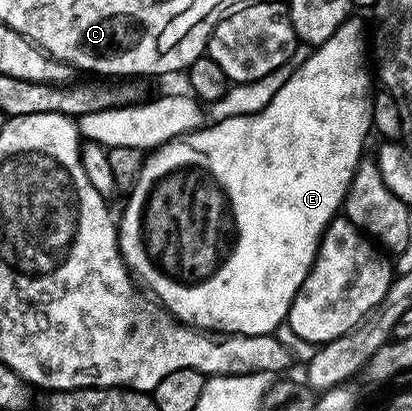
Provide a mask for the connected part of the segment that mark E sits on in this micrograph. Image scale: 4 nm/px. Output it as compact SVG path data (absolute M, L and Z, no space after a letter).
M349 17L342 25L338 25L338 29L334 33L334 37L330 37L330 41L321 43L319 47L313 50L312 56L308 58L302 66L298 67L295 73L288 78L286 85L282 85L282 89L278 89L278 93L274 93L274 97L270 101L270 105L266 105L266 109L262 109L253 115L246 117L230 117L221 123L209 122L198 131L191 131L188 135L183 135L177 139L171 139L169 143L163 143L161 147L155 148L145 158L144 163L139 169L138 178L135 180L136 188L132 191L132 196L128 199L128 204L124 207L124 212L118 215L118 234L120 237L120 252L124 258L124 264L133 279L145 292L151 293L156 302L160 306L165 307L174 318L179 319L181 323L197 328L205 333L219 333L220 335L243 335L245 333L272 333L276 328L281 326L288 318L288 310L294 301L294 297L298 293L298 289L302 289L302 281L306 281L306 277L310 273L310 269L316 260L316 254L320 248L320 239L324 235L324 231L330 225L330 221L337 218L341 214L344 198L350 189L350 181L354 177L356 167L360 163L362 156L365 154L364 142L368 139L368 131L373 130L372 126L372 97L374 94L374 86L372 87L372 79L368 76L368 67L364 64L364 23L357 17Z

